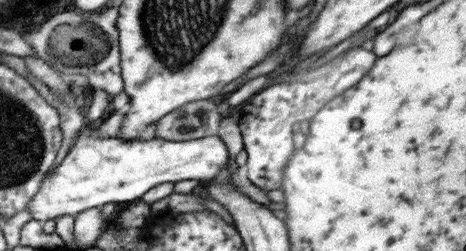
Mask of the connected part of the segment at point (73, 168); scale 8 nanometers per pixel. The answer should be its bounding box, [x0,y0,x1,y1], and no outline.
[26,133,266,224]

